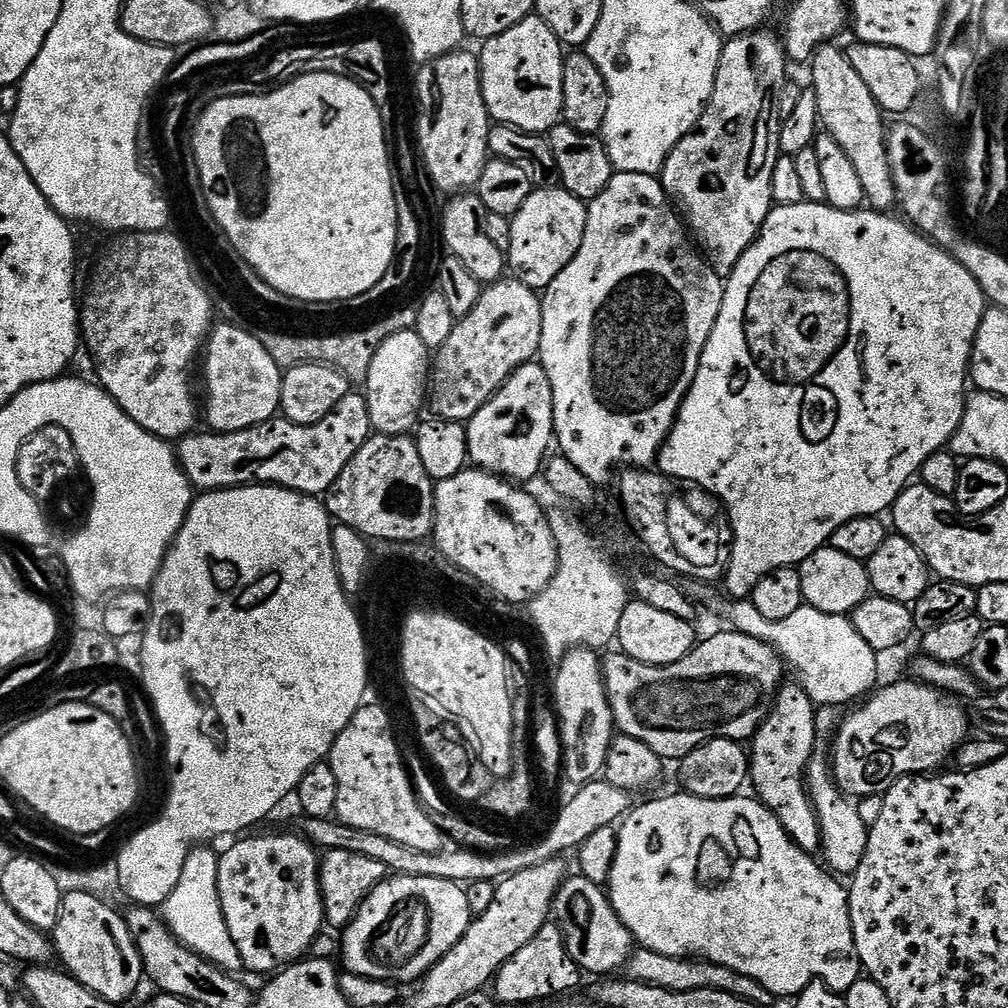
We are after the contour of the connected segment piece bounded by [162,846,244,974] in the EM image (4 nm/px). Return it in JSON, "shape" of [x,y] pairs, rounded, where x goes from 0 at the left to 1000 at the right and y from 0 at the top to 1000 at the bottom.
{"shape":[[[206,839],[190,842],[181,859],[181,871],[177,871],[173,887],[169,887],[161,899],[161,912],[188,943],[195,944],[201,952],[216,957],[222,963],[234,966],[242,960],[242,955],[236,946],[236,938],[232,938],[232,931],[228,931],[228,923],[220,907],[220,895],[216,887],[218,849],[208,842]]]}

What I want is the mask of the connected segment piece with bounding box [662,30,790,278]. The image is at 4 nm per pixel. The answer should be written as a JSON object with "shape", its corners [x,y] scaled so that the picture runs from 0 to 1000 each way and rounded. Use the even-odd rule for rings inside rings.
{"shape":[[[751,30],[741,32],[738,36],[725,37],[715,47],[712,73],[708,77],[708,93],[696,117],[690,122],[690,128],[681,133],[681,137],[677,137],[677,141],[673,141],[673,145],[669,145],[663,154],[657,172],[659,189],[673,203],[698,256],[716,276],[721,276],[728,264],[732,264],[732,258],[750,238],[762,211],[768,205],[764,177],[768,173],[772,147],[768,142],[766,115],[768,119],[770,101],[774,98],[774,88],[780,82],[778,74],[784,63],[775,37],[760,31]]]}

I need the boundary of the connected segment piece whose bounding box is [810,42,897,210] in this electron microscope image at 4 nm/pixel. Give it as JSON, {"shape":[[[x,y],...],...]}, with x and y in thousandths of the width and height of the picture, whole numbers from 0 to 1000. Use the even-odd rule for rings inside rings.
{"shape":[[[825,42],[815,44],[804,59],[804,89],[812,97],[813,122],[816,130],[826,135],[835,149],[839,149],[843,161],[847,161],[847,169],[851,169],[851,177],[855,177],[858,199],[866,207],[881,208],[884,202],[886,205],[890,201],[890,196],[887,177],[881,164],[881,137],[877,123],[879,115],[867,93],[863,93],[863,85],[859,85],[851,69],[843,65],[840,51],[828,46]]]}

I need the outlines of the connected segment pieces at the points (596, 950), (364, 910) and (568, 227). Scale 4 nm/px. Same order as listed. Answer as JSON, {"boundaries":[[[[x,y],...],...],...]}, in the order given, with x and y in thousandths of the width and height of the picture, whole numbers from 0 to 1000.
{"boundaries":[[[[574,867],[564,868],[552,884],[552,894],[548,897],[548,903],[551,916],[555,917],[560,928],[565,950],[569,950],[569,954],[574,958],[576,965],[588,964],[591,970],[599,970],[604,966],[614,965],[611,963],[614,960],[616,963],[626,952],[629,943],[627,928],[623,920],[617,915],[617,911],[613,911],[602,884],[596,878],[585,875],[580,869]]],[[[389,867],[375,879],[371,879],[371,883],[367,883],[345,920],[340,922],[335,944],[336,947],[341,947],[342,965],[386,974],[416,973],[421,965],[428,962],[456,934],[469,912],[463,884],[449,873],[407,871]]],[[[560,186],[533,187],[518,200],[518,204],[507,215],[506,244],[502,251],[502,262],[507,273],[522,284],[539,288],[565,264],[577,236],[581,232],[583,202],[565,192]]]]}

